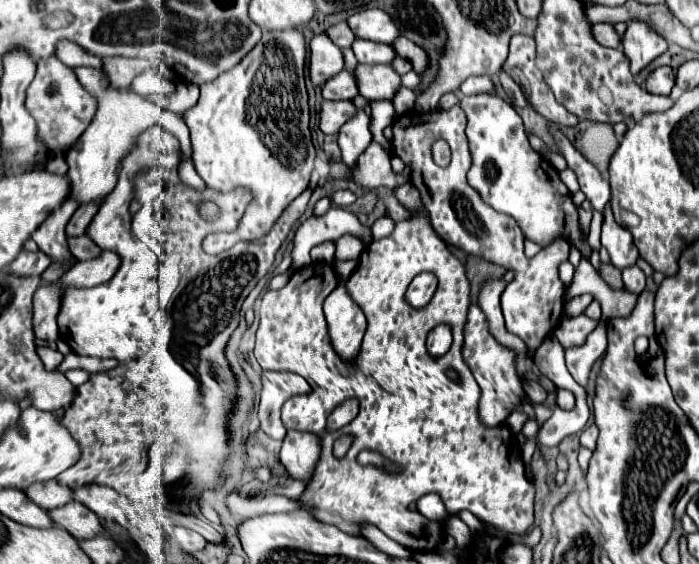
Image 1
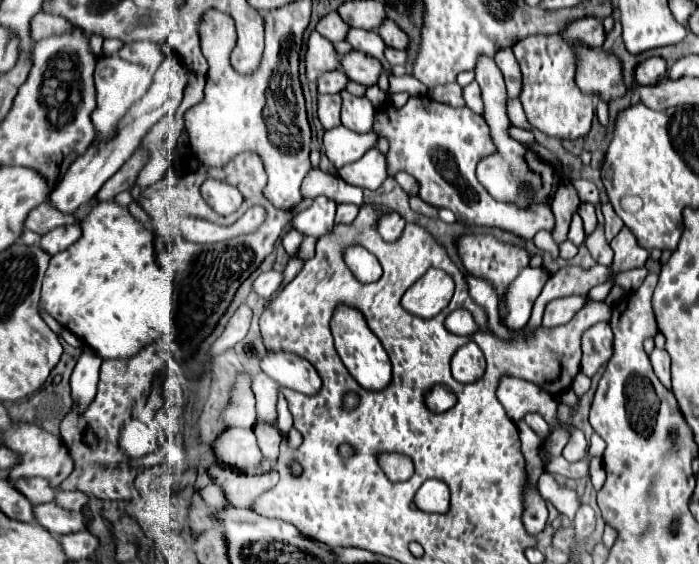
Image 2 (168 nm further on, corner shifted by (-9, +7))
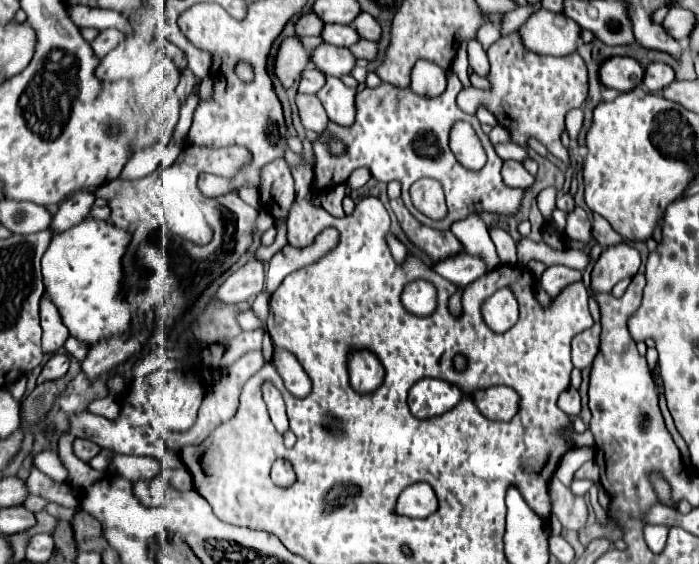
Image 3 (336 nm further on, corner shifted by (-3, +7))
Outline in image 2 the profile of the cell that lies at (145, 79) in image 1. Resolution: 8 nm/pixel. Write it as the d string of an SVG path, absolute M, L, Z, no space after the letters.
M137 42L137 44L125 44L119 54L119 58L133 62L133 64L143 64L147 70L157 72L157 68L161 66L161 62L165 60L165 54L161 52L161 48L153 42Z

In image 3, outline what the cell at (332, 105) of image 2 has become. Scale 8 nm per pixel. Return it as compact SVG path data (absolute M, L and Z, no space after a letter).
M297 94L295 104L297 104L297 110L299 110L301 124L307 130L313 130L317 134L323 132L323 126L327 126L327 114L323 112L319 98L313 96L313 94Z

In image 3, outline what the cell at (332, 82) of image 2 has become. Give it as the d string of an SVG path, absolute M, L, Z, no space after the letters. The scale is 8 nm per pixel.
M305 68L301 74L301 82L299 82L299 92L303 94L315 94L321 86L323 86L325 76L317 72L317 68Z

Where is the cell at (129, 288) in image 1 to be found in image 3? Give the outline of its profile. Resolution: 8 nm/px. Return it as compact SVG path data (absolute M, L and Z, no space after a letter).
M85 218L75 228L53 236L47 252L43 254L45 294L57 306L71 336L85 344L117 336L127 330L133 320L135 304L121 298L119 284L123 278L121 256L127 250L127 240L131 240L129 232L119 232L119 228L111 228L111 224L103 220Z

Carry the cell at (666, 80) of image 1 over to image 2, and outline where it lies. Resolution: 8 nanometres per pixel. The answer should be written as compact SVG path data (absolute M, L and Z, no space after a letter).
M649 58L635 68L635 74L639 84L645 86L659 84L663 78L667 78L667 62L663 58Z

